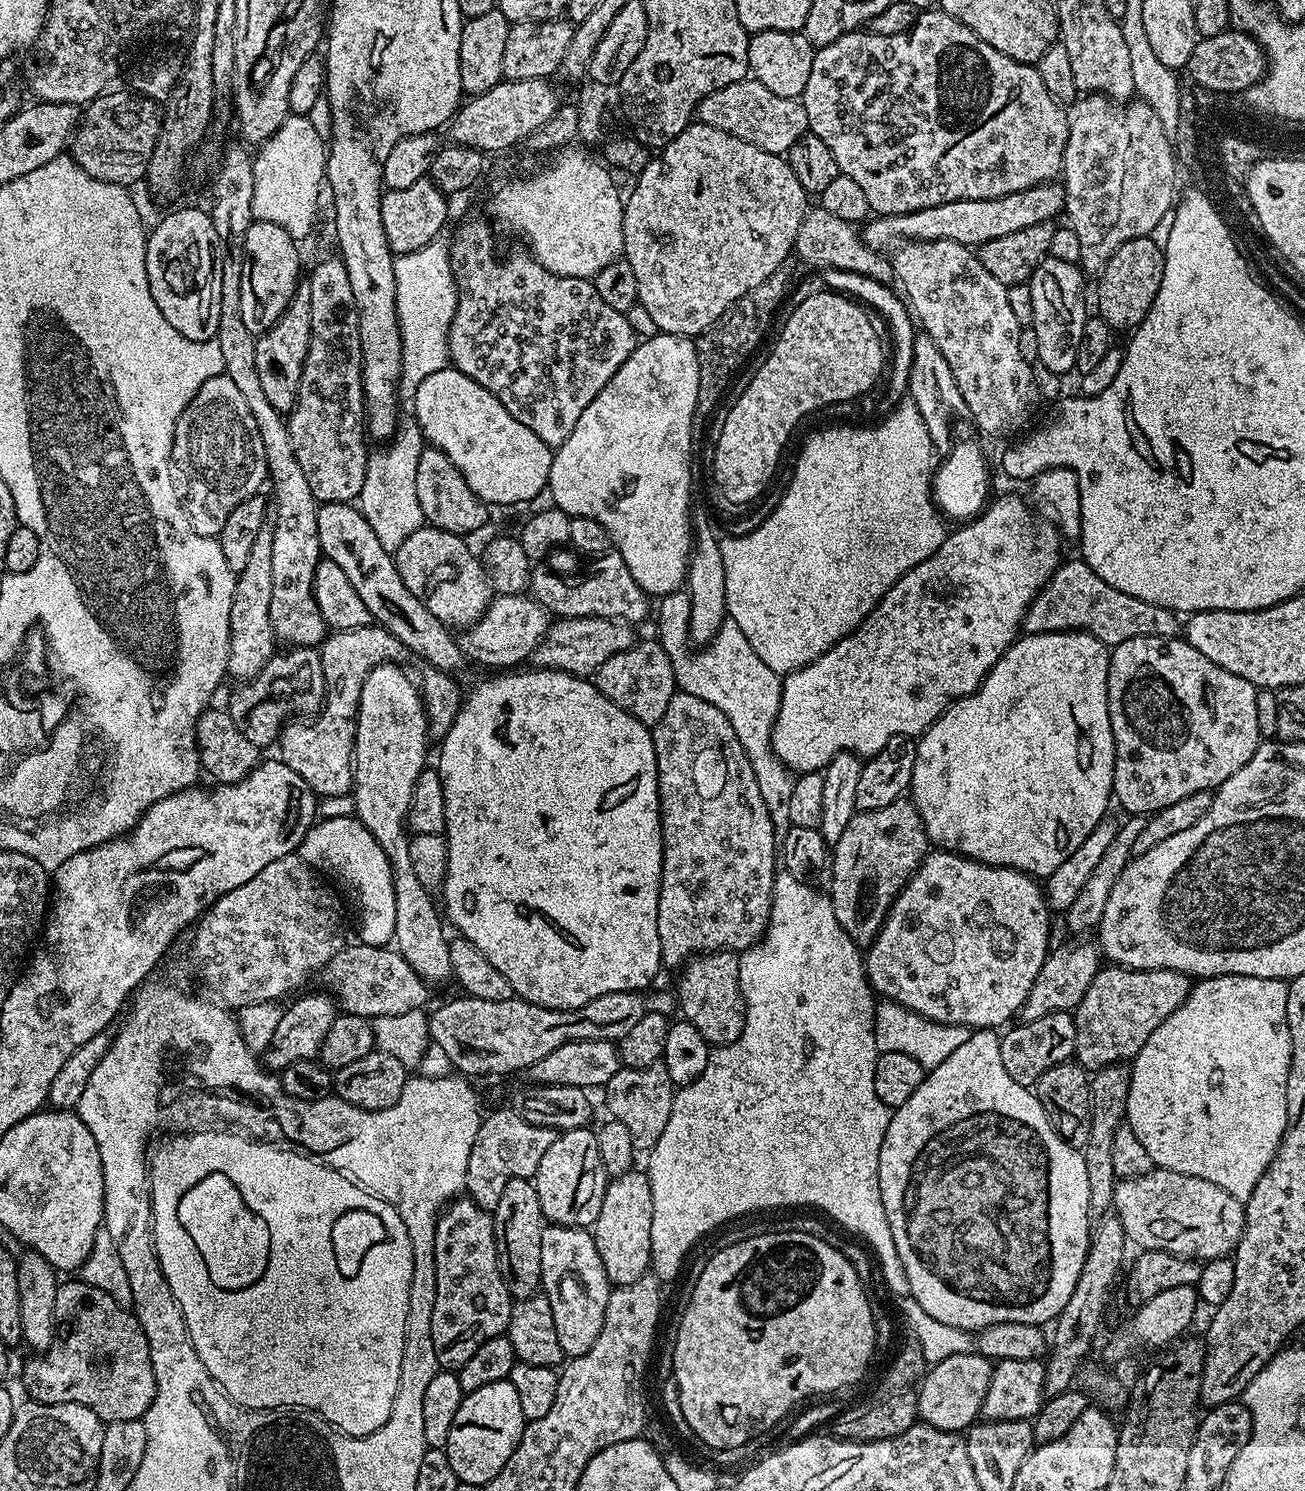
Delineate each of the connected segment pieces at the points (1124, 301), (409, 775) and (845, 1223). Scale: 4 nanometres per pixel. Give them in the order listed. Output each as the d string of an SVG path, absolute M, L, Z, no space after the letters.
M1151 235L1135 237L1118 246L1108 260L1103 261L1099 273L1100 285L1096 288L1098 315L1113 329L1131 329L1141 324L1148 307L1158 294L1158 286L1164 273L1164 249L1152 241Z
M386 662L377 665L369 672L360 690L359 713L356 719L356 746L355 746L355 785L356 796L355 815L376 836L377 842L388 855L388 861L394 869L394 893L396 896L396 934L394 937L395 951L411 966L414 974L429 986L449 983L452 980L450 966L449 937L444 936L446 924L443 919L436 917L436 908L432 905L429 889L418 882L414 870L410 866L408 853L409 833L406 831L405 820L408 815L408 806L412 791L416 785L418 774L424 771L424 750L430 744L428 717L424 710L421 693L412 685L412 680L393 663Z
M777 871L772 884L772 909L768 915L768 926L762 936L751 946L739 953L740 969L736 982L742 1001L742 1023L740 1035L731 1043L713 1047L708 1054L706 1070L694 1082L683 1085L672 1097L670 1119L666 1121L666 1130L662 1138L647 1153L648 1168L646 1175L650 1182L652 1199L652 1221L650 1222L650 1250L652 1262L651 1275L660 1282L672 1280L684 1264L684 1255L695 1246L711 1228L732 1220L735 1216L744 1216L747 1212L756 1212L759 1208L792 1208L795 1204L809 1204L812 1208L821 1208L828 1216L833 1216L842 1227L856 1236L861 1236L872 1247L874 1255L880 1259L880 1272L884 1275L884 1284L897 1298L909 1295L906 1270L898 1250L894 1246L894 1234L890 1234L890 1222L882 1206L882 1194L878 1186L878 1158L882 1154L882 1142L890 1126L893 1109L887 1108L874 1094L874 1066L878 1049L876 1046L876 1014L878 1005L874 989L866 971L866 960L856 941L842 930L838 918L834 918L832 897L827 891L819 892L812 888L809 881L794 878L794 874Z

